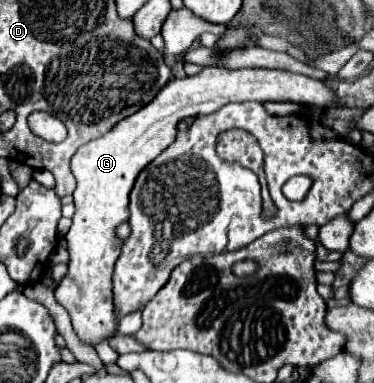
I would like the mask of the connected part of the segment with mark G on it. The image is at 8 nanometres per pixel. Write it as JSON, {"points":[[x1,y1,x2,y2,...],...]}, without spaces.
{"points":[[208,66,196,76,186,76,182,80,172,78,158,96,146,104,136,114,118,122,108,134,96,138,78,148,72,156,72,172,78,182,74,190,76,214,72,226,66,234,70,266,68,274,60,280,54,296,62,304,70,318,76,336,94,346,104,338,112,338,118,330,118,314,114,308,112,274,114,264,120,256,122,240,116,238,114,226,126,222,128,218,128,194,140,170,150,164,166,146,176,138,176,124,188,116,202,116,220,110,228,102,268,102,268,100,290,100,300,104,316,104,322,108,332,108,336,96,322,80,308,76,284,72,284,70,264,70,264,68,218,68]]}

